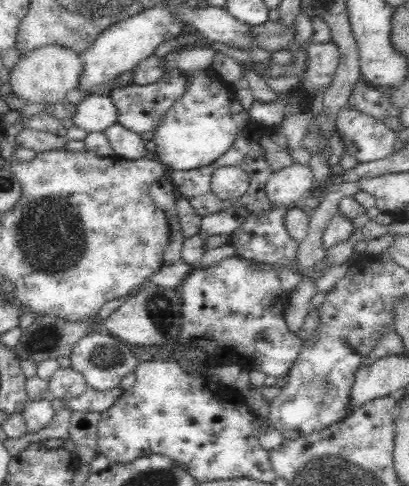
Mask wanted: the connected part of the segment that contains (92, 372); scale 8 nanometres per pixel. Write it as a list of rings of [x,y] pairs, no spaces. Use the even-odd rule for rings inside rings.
[[[96,330],[78,340],[69,356],[70,367],[80,372],[88,387],[103,391],[118,387],[120,380],[139,365],[131,346],[105,331]]]

